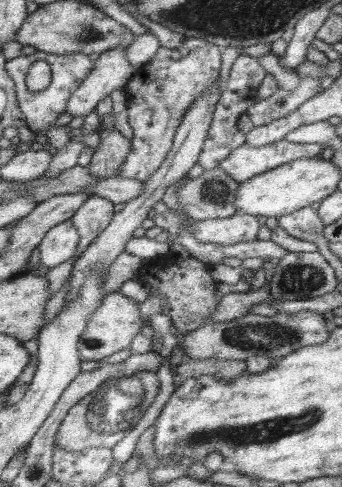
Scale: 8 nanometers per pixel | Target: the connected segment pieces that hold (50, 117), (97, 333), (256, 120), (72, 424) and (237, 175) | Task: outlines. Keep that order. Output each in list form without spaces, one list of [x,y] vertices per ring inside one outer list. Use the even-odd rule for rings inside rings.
[[[36,51],[32,55],[20,55],[16,58],[7,60],[5,62],[5,69],[14,81],[16,98],[19,102],[20,110],[24,115],[26,126],[36,134],[36,136],[43,141],[49,141],[51,146],[59,149],[71,140],[69,125],[58,126],[56,119],[60,114],[64,114],[67,110],[68,99],[72,93],[82,84],[82,81],[89,75],[89,72],[94,66],[94,57],[82,53],[63,54],[62,56],[52,52]],[[37,60],[43,60],[50,65],[51,83],[49,87],[39,93],[30,93],[26,88],[25,78],[28,74],[29,68]]]
[[[120,290],[104,295],[98,309],[86,321],[86,329],[78,341],[81,362],[102,361],[103,358],[108,358],[108,356],[124,350],[124,348],[129,348],[134,336],[140,332],[146,323],[146,320],[138,312],[138,306],[138,303],[131,301]]]
[[[300,77],[300,84],[292,89],[278,89],[270,97],[254,103],[246,113],[255,127],[268,124],[295,111],[298,106],[321,92],[321,80],[312,77]]]
[[[140,371],[130,377],[105,380],[70,408],[55,436],[55,445],[68,453],[80,453],[92,447],[112,448],[137,425],[159,392],[160,383],[156,372]]]
[[[285,138],[259,147],[245,142],[222,160],[217,168],[228,172],[240,184],[281,164],[315,157],[321,148],[321,144],[298,144]]]

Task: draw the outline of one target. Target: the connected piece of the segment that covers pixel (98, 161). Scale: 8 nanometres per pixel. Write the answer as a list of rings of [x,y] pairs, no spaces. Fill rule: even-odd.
[[[103,128],[98,133],[100,144],[88,165],[90,175],[100,178],[118,175],[126,155],[130,152],[131,140],[124,137],[116,128]]]

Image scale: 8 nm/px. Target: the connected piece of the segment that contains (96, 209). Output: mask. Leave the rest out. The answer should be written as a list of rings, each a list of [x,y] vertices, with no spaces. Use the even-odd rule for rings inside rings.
[[[91,195],[84,205],[76,211],[70,222],[77,228],[79,235],[76,255],[80,257],[84,250],[94,243],[94,239],[110,225],[114,217],[114,204],[100,196]]]

